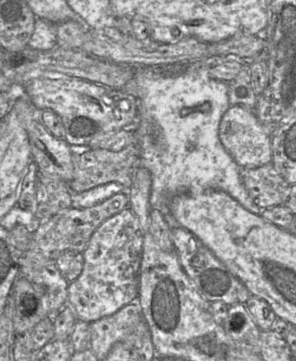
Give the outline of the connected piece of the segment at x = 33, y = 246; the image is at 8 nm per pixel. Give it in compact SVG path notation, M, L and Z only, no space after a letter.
M124 189L107 200L85 209L64 209L36 228L32 233L32 239L29 248L23 254L19 254L19 274L18 278L29 279L33 271L37 271L45 264L55 261L65 251L82 253L97 227L106 219L123 211L129 206L129 189Z

